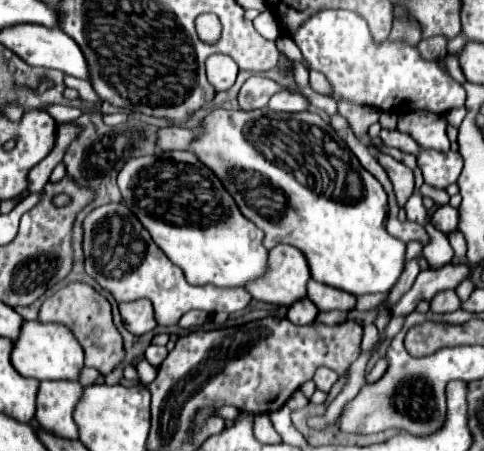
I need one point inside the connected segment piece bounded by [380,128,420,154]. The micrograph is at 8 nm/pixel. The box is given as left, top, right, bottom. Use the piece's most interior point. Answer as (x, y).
(393, 138)

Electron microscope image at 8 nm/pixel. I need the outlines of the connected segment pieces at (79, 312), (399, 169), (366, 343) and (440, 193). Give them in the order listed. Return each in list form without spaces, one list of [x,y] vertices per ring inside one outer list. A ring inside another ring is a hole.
[[[72,282],[66,288],[58,290],[54,296],[50,296],[42,304],[38,320],[40,322],[58,322],[58,324],[68,326],[84,350],[84,366],[96,368],[102,376],[110,374],[124,360],[126,352],[124,352],[122,336],[112,322],[110,302],[88,284]]]
[[[376,154],[378,162],[386,168],[392,184],[394,184],[394,192],[396,192],[396,200],[398,200],[398,206],[404,208],[404,204],[408,202],[408,198],[412,196],[414,192],[414,174],[408,166],[404,166],[402,162],[394,160],[392,156],[386,156],[386,154]]]
[[[368,324],[364,326],[364,338],[362,338],[362,352],[366,352],[372,344],[376,344],[378,340],[378,334],[376,334],[376,326],[374,324]]]
[[[426,183],[421,186],[420,193],[423,197],[429,197],[433,199],[435,204],[439,206],[448,204],[450,200],[450,196],[447,194],[446,190],[436,189],[434,187],[428,186]]]

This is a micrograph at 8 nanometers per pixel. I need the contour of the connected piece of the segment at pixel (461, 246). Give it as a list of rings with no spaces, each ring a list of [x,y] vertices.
[[[450,232],[448,240],[452,244],[452,250],[454,250],[456,258],[462,258],[466,254],[466,240],[464,240],[464,236],[460,232]]]

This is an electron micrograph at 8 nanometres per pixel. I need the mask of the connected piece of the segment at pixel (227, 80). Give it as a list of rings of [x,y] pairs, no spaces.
[[[214,54],[206,60],[206,76],[214,90],[230,90],[236,82],[238,66],[226,54]]]

